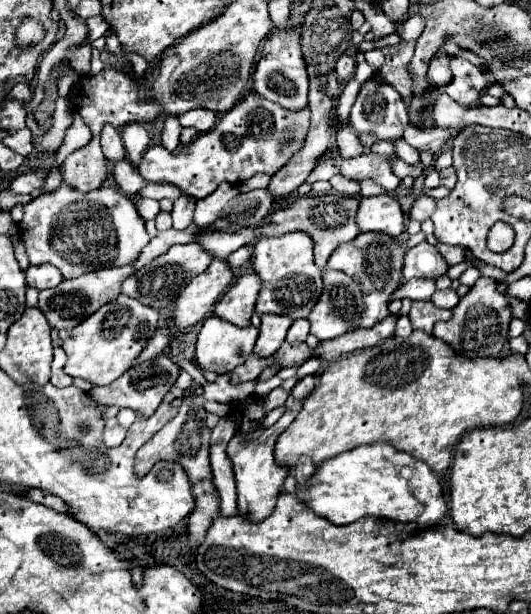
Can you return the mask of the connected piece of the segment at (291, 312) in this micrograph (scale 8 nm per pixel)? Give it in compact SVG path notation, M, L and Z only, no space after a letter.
M293 232L279 238L261 238L253 248L253 270L263 280L255 304L257 314L271 312L289 316L293 320L307 318L323 290L321 270L313 262L313 240L305 232Z

